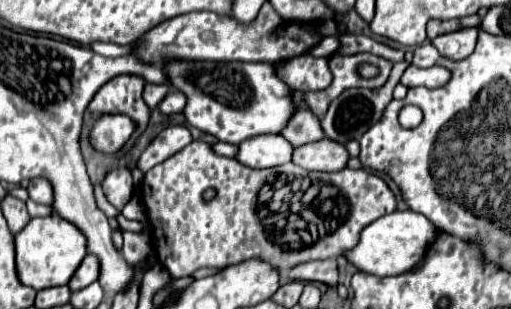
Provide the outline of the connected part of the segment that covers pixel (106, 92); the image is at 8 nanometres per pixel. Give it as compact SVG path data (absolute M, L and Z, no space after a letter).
M130 74L116 76L96 92L88 110L98 114L108 114L108 112L128 114L138 126L138 136L140 136L150 120L150 108L142 100L142 88L144 88L144 80L138 76L130 76Z

